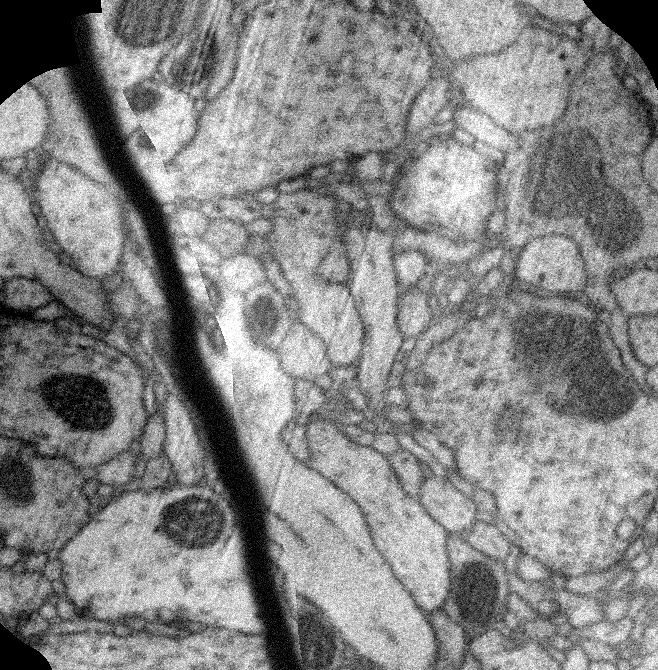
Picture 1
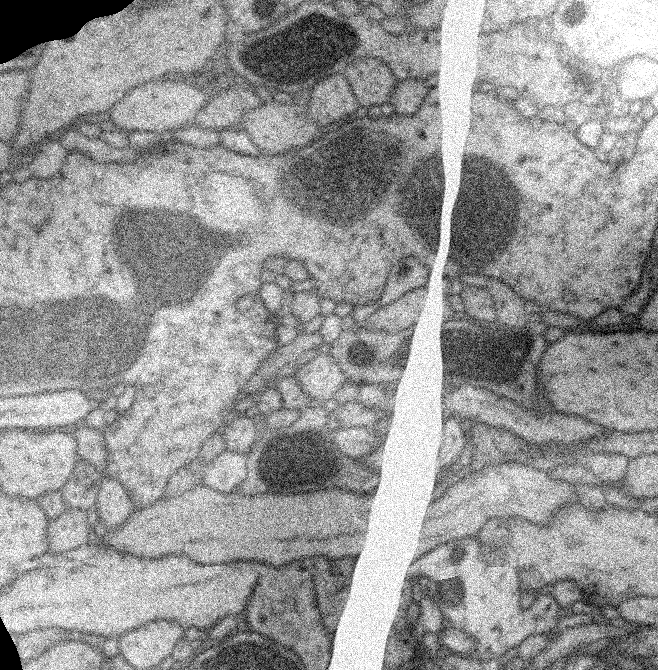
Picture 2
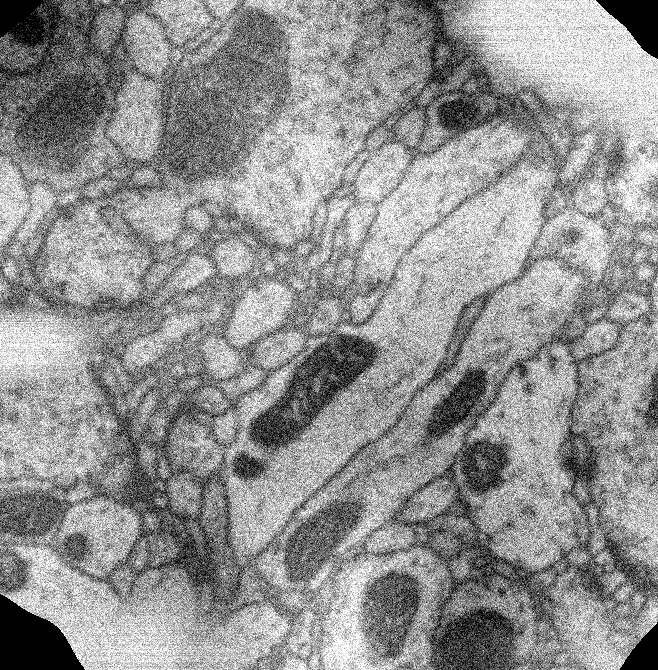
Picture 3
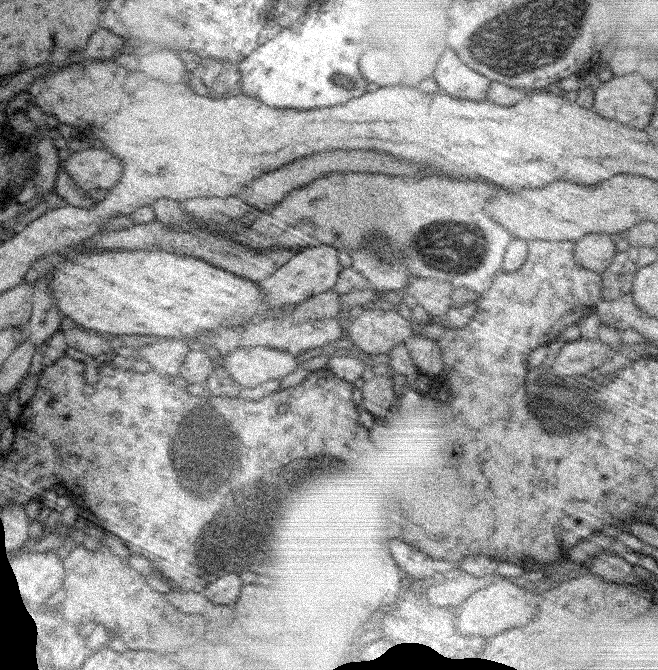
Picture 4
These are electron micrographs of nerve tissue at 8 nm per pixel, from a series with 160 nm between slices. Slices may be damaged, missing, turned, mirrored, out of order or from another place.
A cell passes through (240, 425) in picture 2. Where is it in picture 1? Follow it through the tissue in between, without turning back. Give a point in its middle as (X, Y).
(304, 356)

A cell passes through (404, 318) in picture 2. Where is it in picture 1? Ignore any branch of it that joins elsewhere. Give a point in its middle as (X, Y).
(452, 508)

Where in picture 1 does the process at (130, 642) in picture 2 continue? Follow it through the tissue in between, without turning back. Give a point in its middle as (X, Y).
(84, 218)

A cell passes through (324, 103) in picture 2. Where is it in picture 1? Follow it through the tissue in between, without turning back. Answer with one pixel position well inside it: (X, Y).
(638, 292)

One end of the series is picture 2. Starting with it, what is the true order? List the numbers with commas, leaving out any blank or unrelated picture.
2, 4, 3, 1

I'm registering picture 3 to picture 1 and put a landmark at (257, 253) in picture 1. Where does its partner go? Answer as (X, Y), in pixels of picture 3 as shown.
(202, 411)

